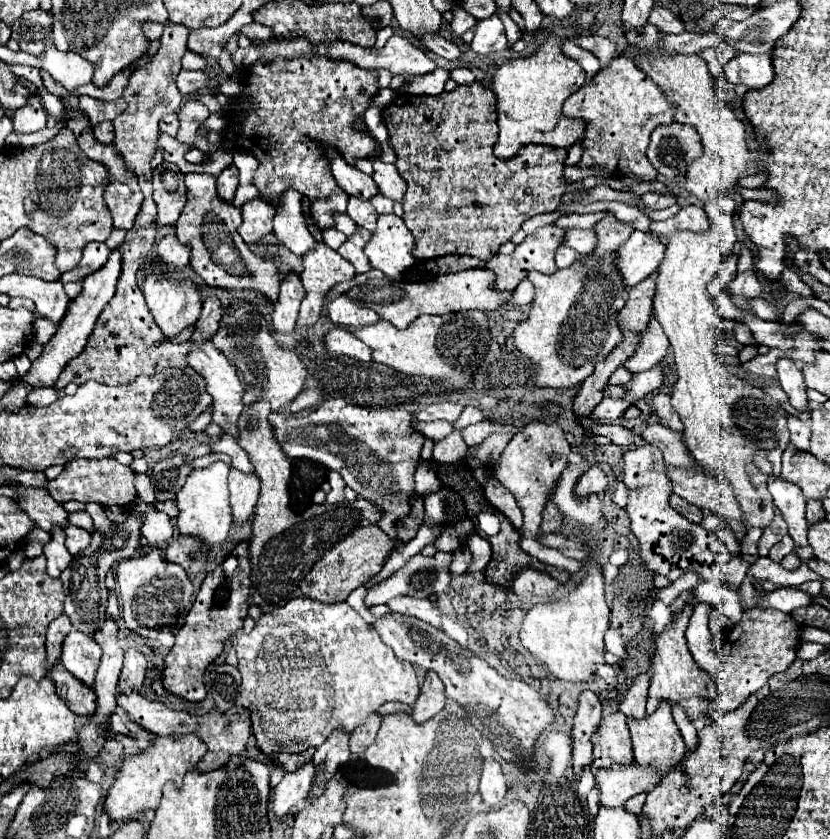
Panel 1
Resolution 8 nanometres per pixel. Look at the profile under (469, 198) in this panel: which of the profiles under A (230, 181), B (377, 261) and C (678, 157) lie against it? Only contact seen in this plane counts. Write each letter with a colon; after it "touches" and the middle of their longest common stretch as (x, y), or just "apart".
A: apart
B: touches (413, 238)
C: apart

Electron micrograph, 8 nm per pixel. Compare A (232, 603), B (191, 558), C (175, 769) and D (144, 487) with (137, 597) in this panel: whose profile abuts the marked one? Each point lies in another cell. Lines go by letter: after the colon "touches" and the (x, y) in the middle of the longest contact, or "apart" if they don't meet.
A: touches (186, 615)
B: touches (176, 563)
C: apart
D: apart

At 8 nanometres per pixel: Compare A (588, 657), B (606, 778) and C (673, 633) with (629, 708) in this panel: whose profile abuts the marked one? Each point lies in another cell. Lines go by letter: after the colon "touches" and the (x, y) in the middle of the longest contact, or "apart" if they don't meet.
A: apart
B: apart
C: touches (647, 694)

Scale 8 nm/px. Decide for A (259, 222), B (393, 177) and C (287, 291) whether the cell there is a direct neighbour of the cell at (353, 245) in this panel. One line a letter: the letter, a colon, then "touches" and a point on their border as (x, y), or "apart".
A: apart
B: apart
C: apart

